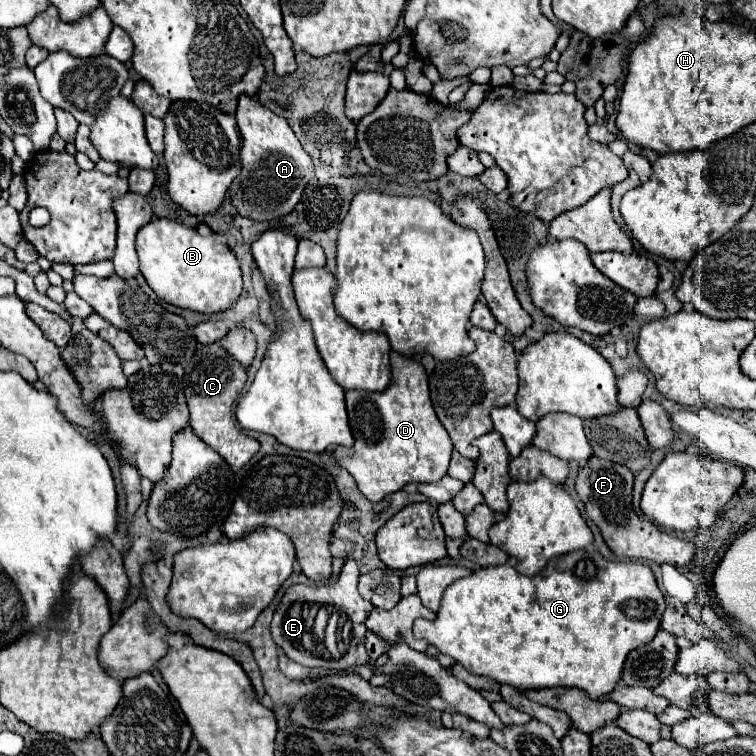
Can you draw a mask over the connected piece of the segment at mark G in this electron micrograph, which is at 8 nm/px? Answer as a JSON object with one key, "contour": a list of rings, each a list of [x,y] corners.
{"contour":[[[575,550],[565,554],[565,572],[559,572],[555,568],[555,562],[551,560],[543,572],[539,572],[537,576],[525,576],[519,574],[515,570],[517,560],[509,558],[507,564],[501,566],[487,566],[481,568],[477,572],[471,572],[467,578],[461,578],[453,584],[449,584],[449,588],[443,592],[443,600],[439,606],[439,612],[435,616],[435,620],[423,620],[419,618],[413,624],[413,632],[417,638],[427,640],[429,644],[435,644],[439,648],[441,654],[447,654],[451,658],[455,658],[459,664],[463,664],[469,672],[479,674],[479,676],[489,676],[493,680],[497,680],[499,684],[509,684],[515,686],[517,690],[525,690],[525,688],[549,688],[549,686],[567,686],[567,688],[581,688],[583,692],[587,692],[589,698],[599,698],[603,694],[613,692],[613,688],[617,686],[617,682],[621,680],[621,670],[623,670],[623,662],[627,658],[627,654],[639,646],[645,646],[655,632],[659,630],[659,622],[661,616],[665,612],[665,598],[663,592],[657,588],[655,576],[651,572],[651,568],[647,564],[641,562],[609,562],[605,560],[597,550]]]}

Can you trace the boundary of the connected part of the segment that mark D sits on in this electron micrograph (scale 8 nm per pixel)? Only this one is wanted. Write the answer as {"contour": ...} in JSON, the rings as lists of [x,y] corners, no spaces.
{"contour":[[[391,352],[391,384],[383,392],[347,390],[347,414],[355,436],[351,448],[335,448],[335,460],[351,472],[359,490],[373,502],[401,490],[409,482],[437,482],[447,474],[453,444],[435,416],[425,368]]]}

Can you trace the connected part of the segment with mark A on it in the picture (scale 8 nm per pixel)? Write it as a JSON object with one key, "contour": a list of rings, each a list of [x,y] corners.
{"contour":[[[241,96],[237,106],[237,126],[243,138],[241,172],[229,186],[229,196],[237,212],[251,220],[273,220],[289,214],[301,200],[303,188],[313,178],[311,156],[303,150],[285,118],[261,106],[257,98]]]}

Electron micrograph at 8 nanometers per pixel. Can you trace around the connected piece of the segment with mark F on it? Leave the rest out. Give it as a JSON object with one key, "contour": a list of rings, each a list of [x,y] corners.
{"contour":[[[591,456],[589,462],[579,468],[575,480],[575,490],[579,498],[585,502],[587,516],[597,524],[607,546],[619,558],[643,558],[653,560],[657,564],[673,564],[677,568],[689,564],[697,552],[697,546],[689,540],[681,540],[663,532],[661,528],[649,524],[647,520],[641,520],[631,508],[631,488],[633,488],[633,472],[629,468],[597,456]]]}

